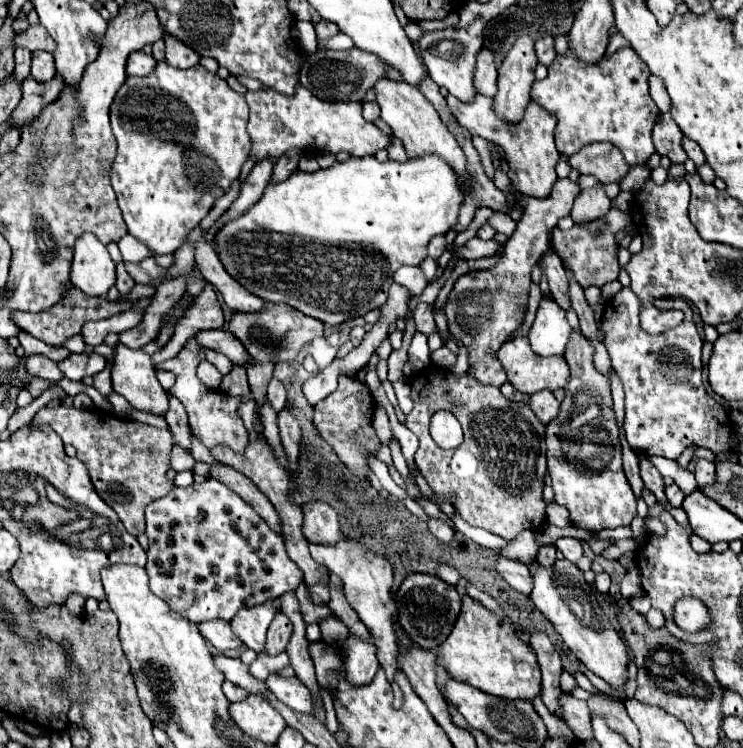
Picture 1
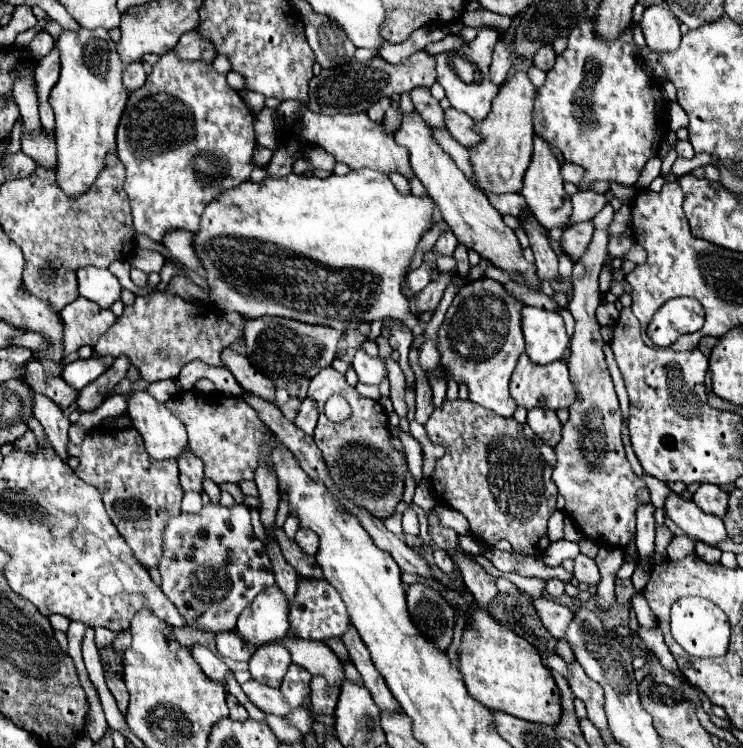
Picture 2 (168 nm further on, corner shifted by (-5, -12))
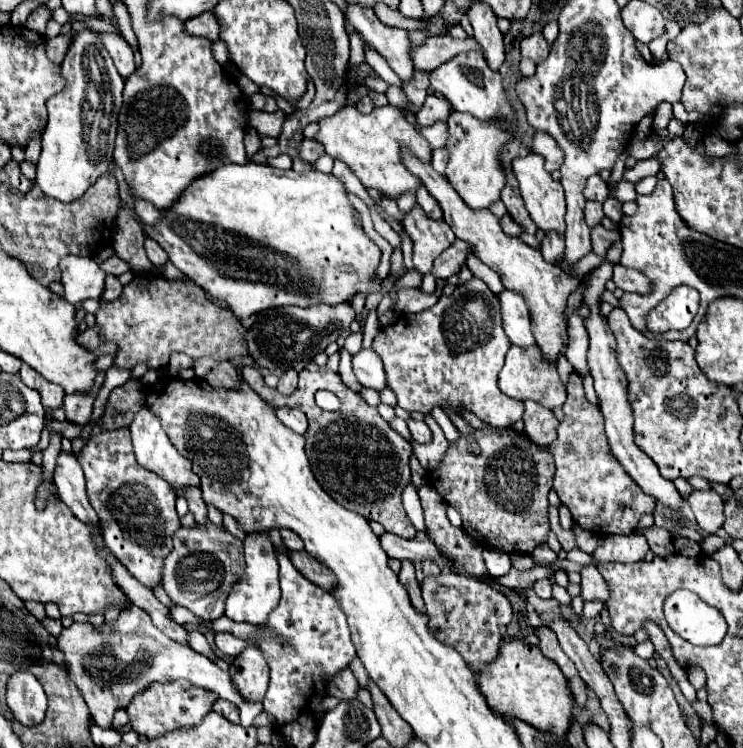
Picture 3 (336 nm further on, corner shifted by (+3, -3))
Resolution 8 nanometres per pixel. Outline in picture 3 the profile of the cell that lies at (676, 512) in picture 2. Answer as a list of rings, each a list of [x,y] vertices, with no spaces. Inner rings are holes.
[[[602,263],[600,267],[596,267],[592,271],[592,277],[588,279],[588,289],[584,291],[584,303],[590,305],[592,309],[592,315],[586,319],[586,329],[588,329],[588,337],[590,337],[590,349],[588,349],[588,367],[590,367],[590,373],[594,377],[594,389],[596,389],[596,395],[598,395],[598,401],[600,401],[600,409],[602,409],[602,415],[606,419],[606,437],[608,437],[608,445],[610,445],[610,451],[612,455],[618,459],[618,463],[624,467],[624,471],[640,485],[640,489],[646,493],[646,495],[652,495],[656,501],[660,501],[662,505],[674,509],[674,511],[680,511],[682,509],[682,503],[686,501],[678,489],[674,487],[672,481],[664,479],[656,467],[656,463],[652,463],[652,459],[648,455],[644,455],[644,451],[640,451],[634,443],[634,433],[632,433],[632,425],[634,425],[634,417],[632,417],[632,407],[628,403],[628,379],[616,359],[616,343],[614,343],[614,335],[610,333],[608,329],[608,323],[606,319],[598,313],[600,309],[600,293],[604,291],[604,283],[608,279],[612,279],[612,269],[614,265],[612,263]]]

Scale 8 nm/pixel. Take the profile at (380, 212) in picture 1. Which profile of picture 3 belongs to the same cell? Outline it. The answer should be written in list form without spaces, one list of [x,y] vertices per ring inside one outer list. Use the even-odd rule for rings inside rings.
[[[252,161],[246,165],[222,165],[210,175],[198,177],[178,203],[164,211],[164,219],[156,227],[146,227],[146,235],[168,253],[182,273],[212,297],[226,301],[240,319],[284,305],[340,305],[348,303],[356,293],[382,293],[378,313],[394,305],[390,293],[384,291],[382,279],[376,277],[382,251],[356,221],[348,189],[332,173],[316,169],[304,173],[282,171]]]

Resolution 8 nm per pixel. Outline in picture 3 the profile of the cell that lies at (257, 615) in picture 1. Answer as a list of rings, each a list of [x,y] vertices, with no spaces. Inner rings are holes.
[[[248,533],[244,539],[246,555],[246,573],[240,577],[236,587],[226,599],[226,615],[232,621],[264,625],[276,603],[280,603],[280,585],[278,585],[278,561],[274,555],[274,545],[268,539],[268,533]]]

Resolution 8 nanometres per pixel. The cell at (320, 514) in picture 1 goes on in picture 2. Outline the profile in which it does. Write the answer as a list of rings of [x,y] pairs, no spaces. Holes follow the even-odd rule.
[[[300,528],[294,540],[296,540],[296,544],[302,548],[302,552],[306,552],[306,554],[310,554],[310,556],[316,554],[318,540],[316,540],[316,534],[314,534],[314,532],[308,532],[308,528]]]

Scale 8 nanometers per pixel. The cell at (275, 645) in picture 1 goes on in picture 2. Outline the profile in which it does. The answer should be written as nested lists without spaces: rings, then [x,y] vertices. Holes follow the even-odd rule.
[[[266,644],[256,648],[250,658],[250,674],[254,680],[268,684],[272,688],[280,688],[282,678],[290,666],[290,652],[280,644]]]

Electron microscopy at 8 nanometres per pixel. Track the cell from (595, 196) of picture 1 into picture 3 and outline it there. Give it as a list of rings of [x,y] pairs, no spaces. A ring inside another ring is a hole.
[[[550,231],[546,233],[544,241],[542,241],[542,257],[548,261],[548,263],[556,263],[564,257],[564,235],[558,233],[558,231]]]

